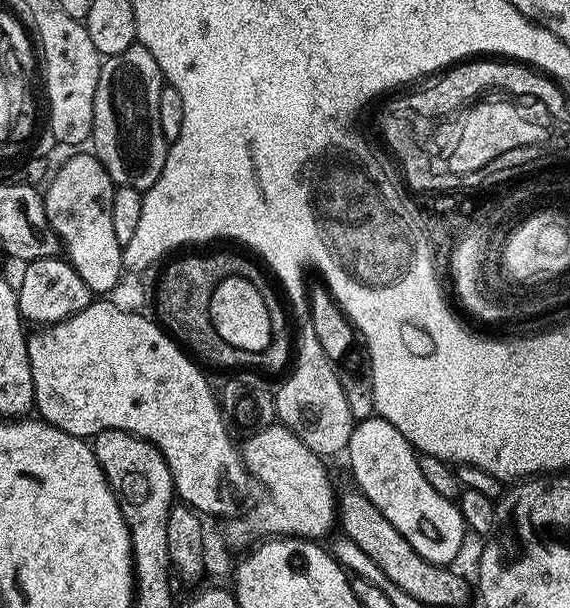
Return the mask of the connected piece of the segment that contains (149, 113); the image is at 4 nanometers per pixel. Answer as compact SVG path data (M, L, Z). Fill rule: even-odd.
M141 43L130 44L121 54L113 54L103 61L93 102L91 140L95 144L94 155L99 157L116 186L149 189L165 166L169 142L163 137L159 109L164 87L157 58Z

